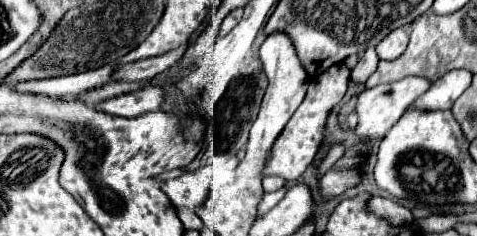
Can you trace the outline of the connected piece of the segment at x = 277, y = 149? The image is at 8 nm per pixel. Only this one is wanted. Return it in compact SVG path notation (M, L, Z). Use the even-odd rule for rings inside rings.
M345 63L333 65L331 69L323 71L319 77L311 79L303 103L299 105L299 109L295 111L291 121L285 125L283 133L277 137L277 141L271 147L271 153L267 155L267 161L263 165L263 177L279 175L279 177L291 181L291 179L300 177L306 168L313 163L319 145L321 145L321 139L323 139L327 115L345 95L347 83L349 83L349 67Z

